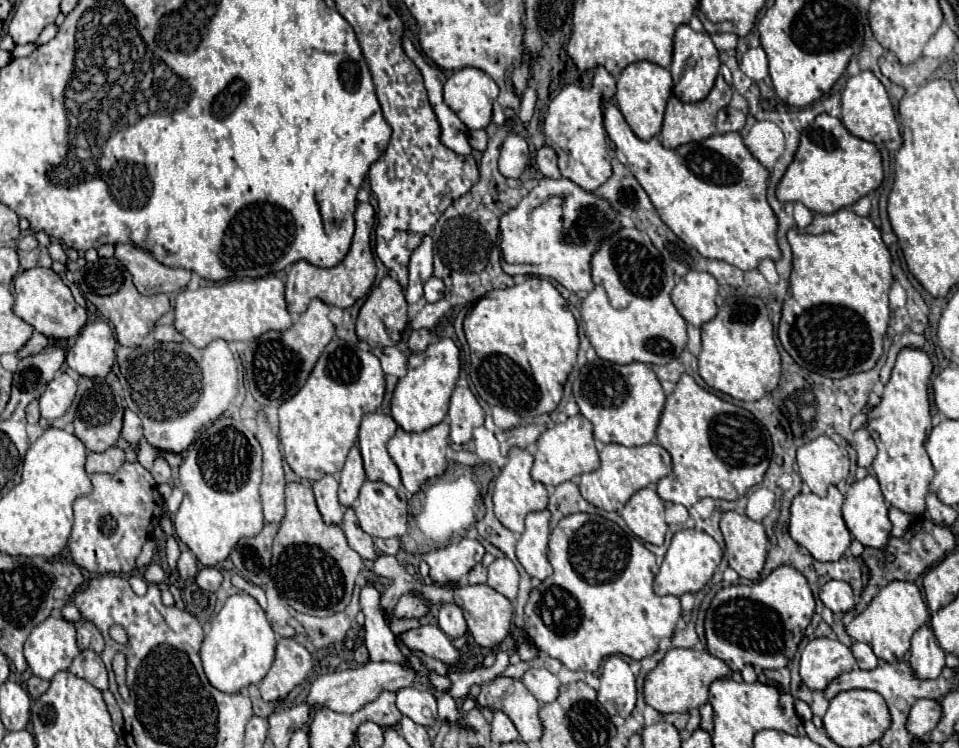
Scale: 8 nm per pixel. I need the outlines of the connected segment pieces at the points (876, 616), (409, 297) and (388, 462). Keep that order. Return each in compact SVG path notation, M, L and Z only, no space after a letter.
M892 581L882 587L876 597L868 603L868 607L846 625L846 633L856 641L868 643L880 661L890 663L902 659L908 653L914 631L920 629L920 625L924 625L926 621L928 609L920 589L908 581Z
M426 235L410 257L406 301L416 303L422 299L422 285L432 277L432 239Z
M366 413L358 431L358 447L364 459L368 479L384 481L390 487L400 487L400 471L386 451L386 445L396 429L398 425L390 415Z

